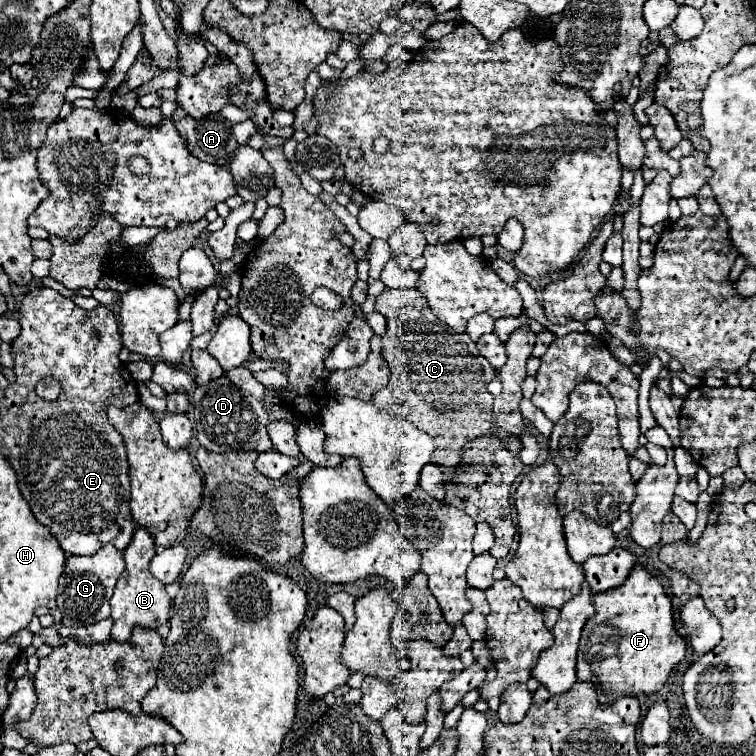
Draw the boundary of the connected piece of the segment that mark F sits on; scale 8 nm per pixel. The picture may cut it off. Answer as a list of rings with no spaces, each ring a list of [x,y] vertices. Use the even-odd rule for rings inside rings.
[[[636,565],[622,587],[594,595],[594,603],[596,603],[596,615],[586,621],[580,637],[578,663],[576,663],[578,681],[580,683],[590,681],[598,685],[598,689],[604,695],[598,697],[598,703],[602,705],[610,705],[624,695],[638,697],[638,695],[654,695],[656,691],[660,691],[668,681],[670,671],[682,661],[686,653],[686,641],[676,633],[672,603],[670,597],[664,593],[660,581],[654,579],[646,569]]]

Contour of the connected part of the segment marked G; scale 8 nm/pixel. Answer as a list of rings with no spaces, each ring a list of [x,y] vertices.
[[[112,543],[100,547],[94,555],[72,555],[66,559],[66,569],[60,577],[58,587],[58,609],[62,613],[62,625],[66,627],[82,627],[92,625],[92,621],[110,617],[110,597],[114,585],[122,571],[126,569],[122,551],[118,551]]]

